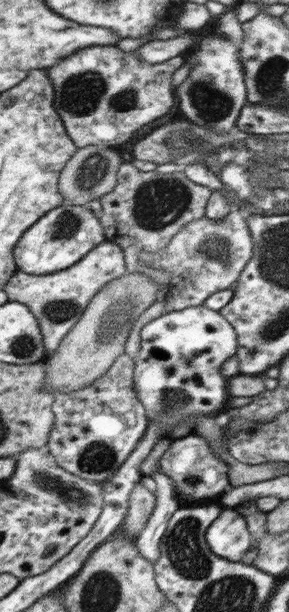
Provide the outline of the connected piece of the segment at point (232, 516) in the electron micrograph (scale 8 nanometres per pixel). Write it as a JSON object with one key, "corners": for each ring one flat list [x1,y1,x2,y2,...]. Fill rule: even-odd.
{"corners":[[225,508,205,533,207,546,215,555,232,562,241,561,253,542,246,519,233,508]]}

